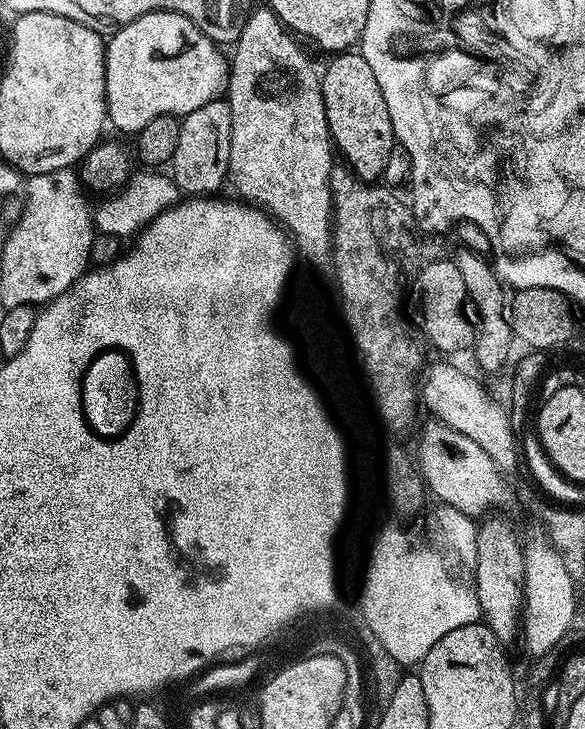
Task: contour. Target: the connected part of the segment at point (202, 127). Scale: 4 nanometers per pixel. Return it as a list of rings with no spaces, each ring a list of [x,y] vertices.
[[[217,98],[198,106],[190,114],[183,116],[178,134],[178,150],[170,165],[170,175],[176,181],[181,193],[192,198],[208,198],[228,180],[230,166],[230,106],[227,99]]]

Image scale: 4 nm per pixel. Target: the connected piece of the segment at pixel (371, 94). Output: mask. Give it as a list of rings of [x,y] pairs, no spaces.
[[[349,50],[331,57],[319,73],[322,100],[325,102],[326,122],[335,151],[344,155],[343,163],[353,176],[365,182],[376,182],[392,160],[392,144],[397,143],[386,110],[386,98],[374,78],[374,71],[366,62],[366,55]]]

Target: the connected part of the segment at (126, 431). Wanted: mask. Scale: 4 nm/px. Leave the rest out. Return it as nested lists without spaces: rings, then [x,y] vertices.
[[[125,345],[112,346],[102,350],[101,354],[89,361],[87,372],[83,375],[83,406],[82,414],[86,415],[86,426],[98,434],[98,438],[106,442],[124,440],[136,428],[142,414],[142,378],[137,365],[134,350]]]

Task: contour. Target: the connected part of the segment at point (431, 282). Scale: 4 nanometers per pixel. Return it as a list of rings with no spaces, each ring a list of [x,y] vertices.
[[[429,259],[419,271],[415,273],[416,281],[411,281],[410,296],[416,299],[416,320],[420,323],[419,335],[429,340],[440,352],[460,352],[463,348],[471,346],[474,338],[474,324],[464,317],[466,312],[466,282],[462,282],[462,270],[458,270],[455,259],[431,260]]]

